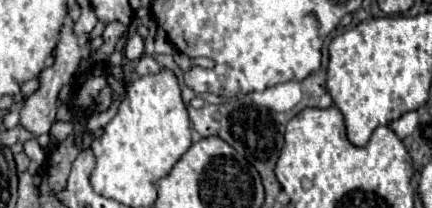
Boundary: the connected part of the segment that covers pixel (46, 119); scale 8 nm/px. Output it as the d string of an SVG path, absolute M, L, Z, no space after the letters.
M68 20L62 28L62 38L56 46L56 58L54 58L54 64L50 68L44 68L40 72L40 86L38 90L28 96L24 100L24 106L20 110L20 124L30 130L34 136L40 136L40 134L46 134L54 122L54 116L56 116L56 102L58 102L58 92L64 84L70 84L76 74L78 74L78 64L82 60L82 54L84 54L84 46L88 44L88 34L84 36L74 36L72 34L72 20Z

